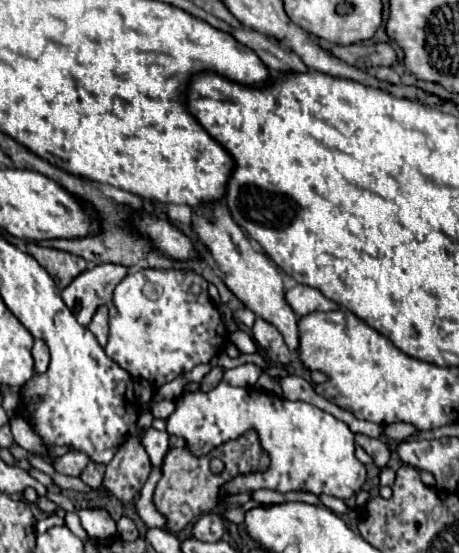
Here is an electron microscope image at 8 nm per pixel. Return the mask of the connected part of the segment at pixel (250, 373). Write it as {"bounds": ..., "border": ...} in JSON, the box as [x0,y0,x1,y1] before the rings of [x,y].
{"bounds":[224,363,262,387],"border":[[[244,363],[240,367],[234,367],[234,369],[228,369],[224,373],[224,381],[230,383],[230,385],[236,385],[236,387],[252,387],[258,377],[262,375],[262,369],[254,363]]]}

